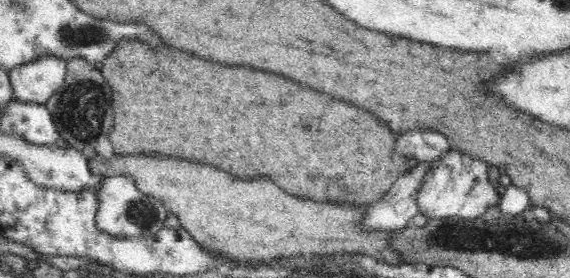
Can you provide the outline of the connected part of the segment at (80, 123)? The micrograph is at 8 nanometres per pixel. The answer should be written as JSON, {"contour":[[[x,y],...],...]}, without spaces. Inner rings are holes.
{"contour":[[[80,57],[69,59],[64,82],[47,101],[46,106],[51,112],[57,131],[61,133],[61,139],[65,139],[73,149],[87,157],[93,152],[104,157],[112,153],[108,139],[114,123],[111,88],[93,63]]]}

